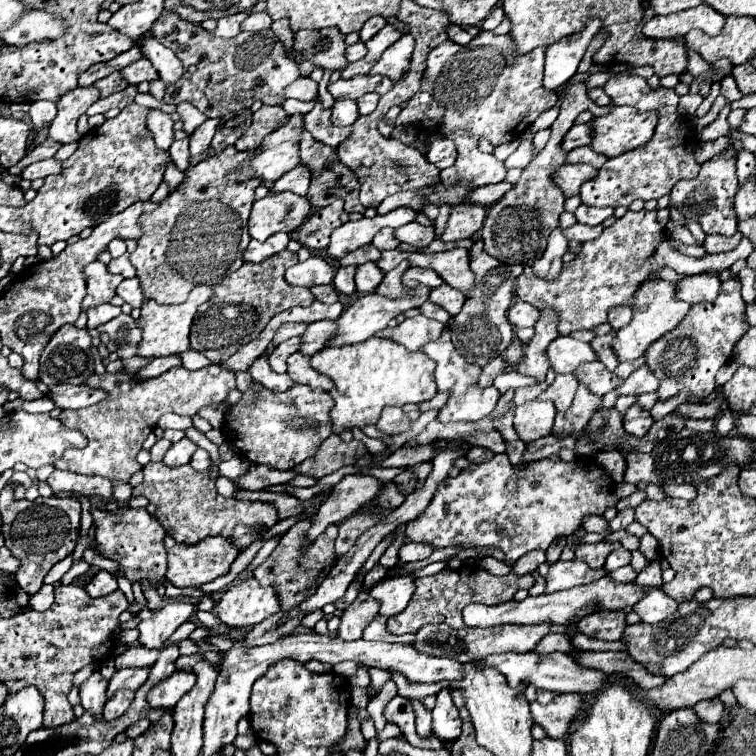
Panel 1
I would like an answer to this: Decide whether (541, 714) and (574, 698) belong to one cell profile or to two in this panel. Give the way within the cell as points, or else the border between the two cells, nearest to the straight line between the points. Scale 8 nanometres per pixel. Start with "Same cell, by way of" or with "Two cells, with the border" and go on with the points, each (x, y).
Same cell, by way of (557, 708)

